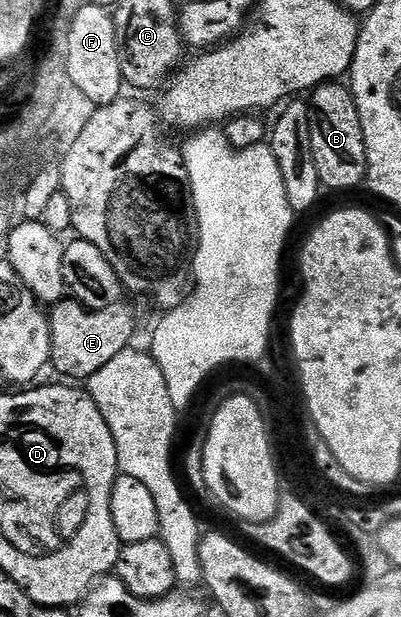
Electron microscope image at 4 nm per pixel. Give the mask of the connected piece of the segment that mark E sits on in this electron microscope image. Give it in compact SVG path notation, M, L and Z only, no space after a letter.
M64 298L62 303L54 304L50 308L51 323L51 358L50 366L55 366L56 376L67 381L85 381L97 369L102 369L108 361L113 361L117 353L128 350L132 346L131 338L135 335L135 311L129 304L117 301L113 305L105 305L96 311L88 311L82 303L74 298Z

